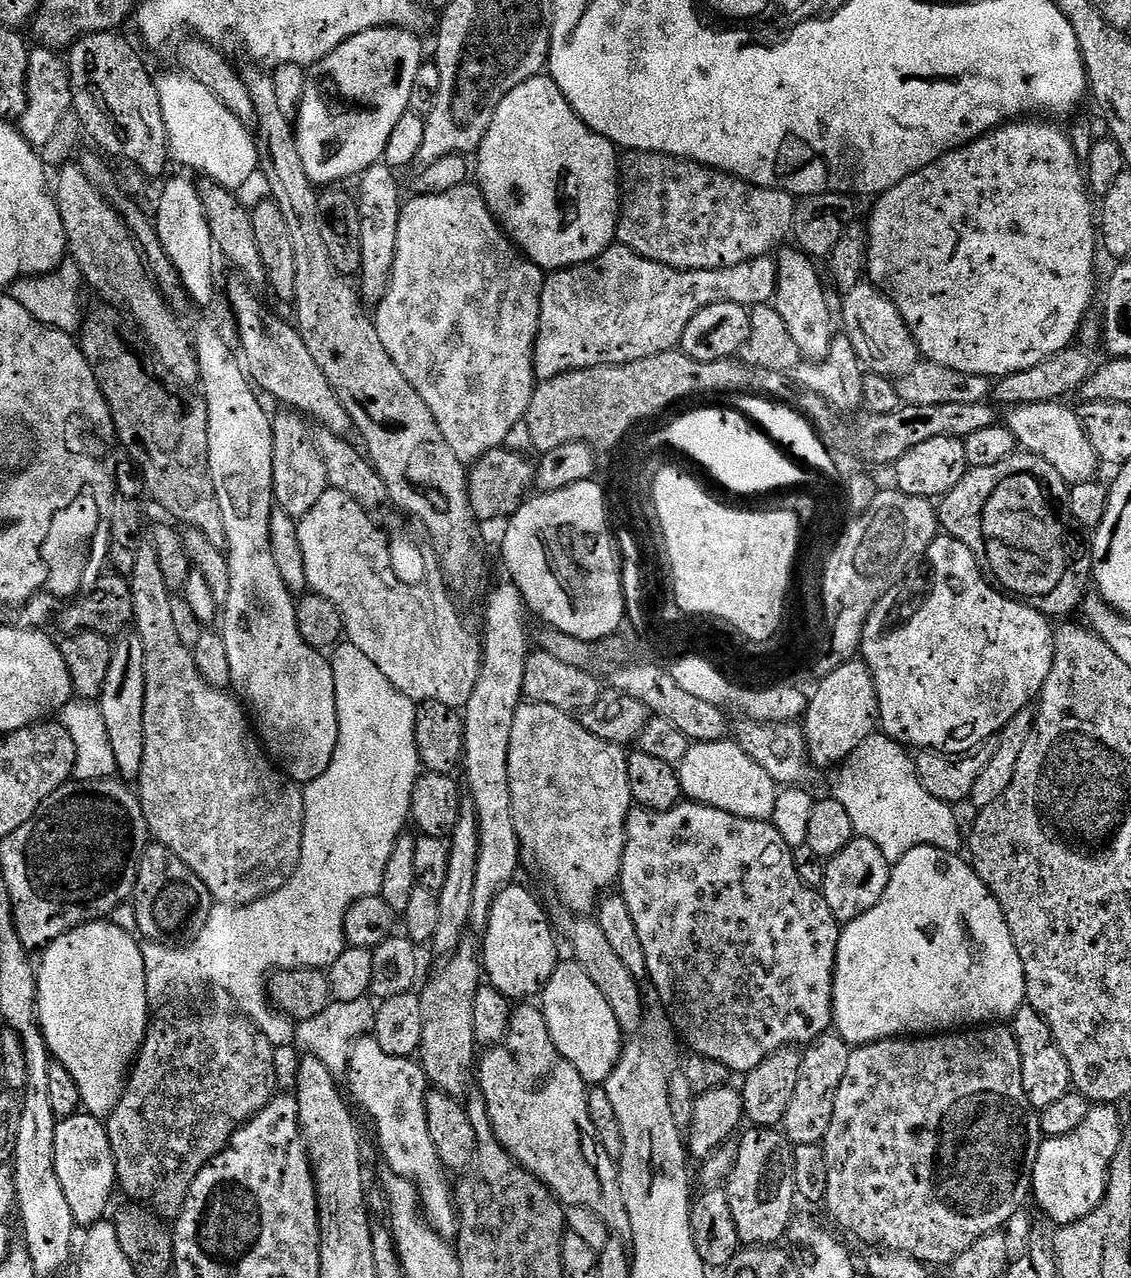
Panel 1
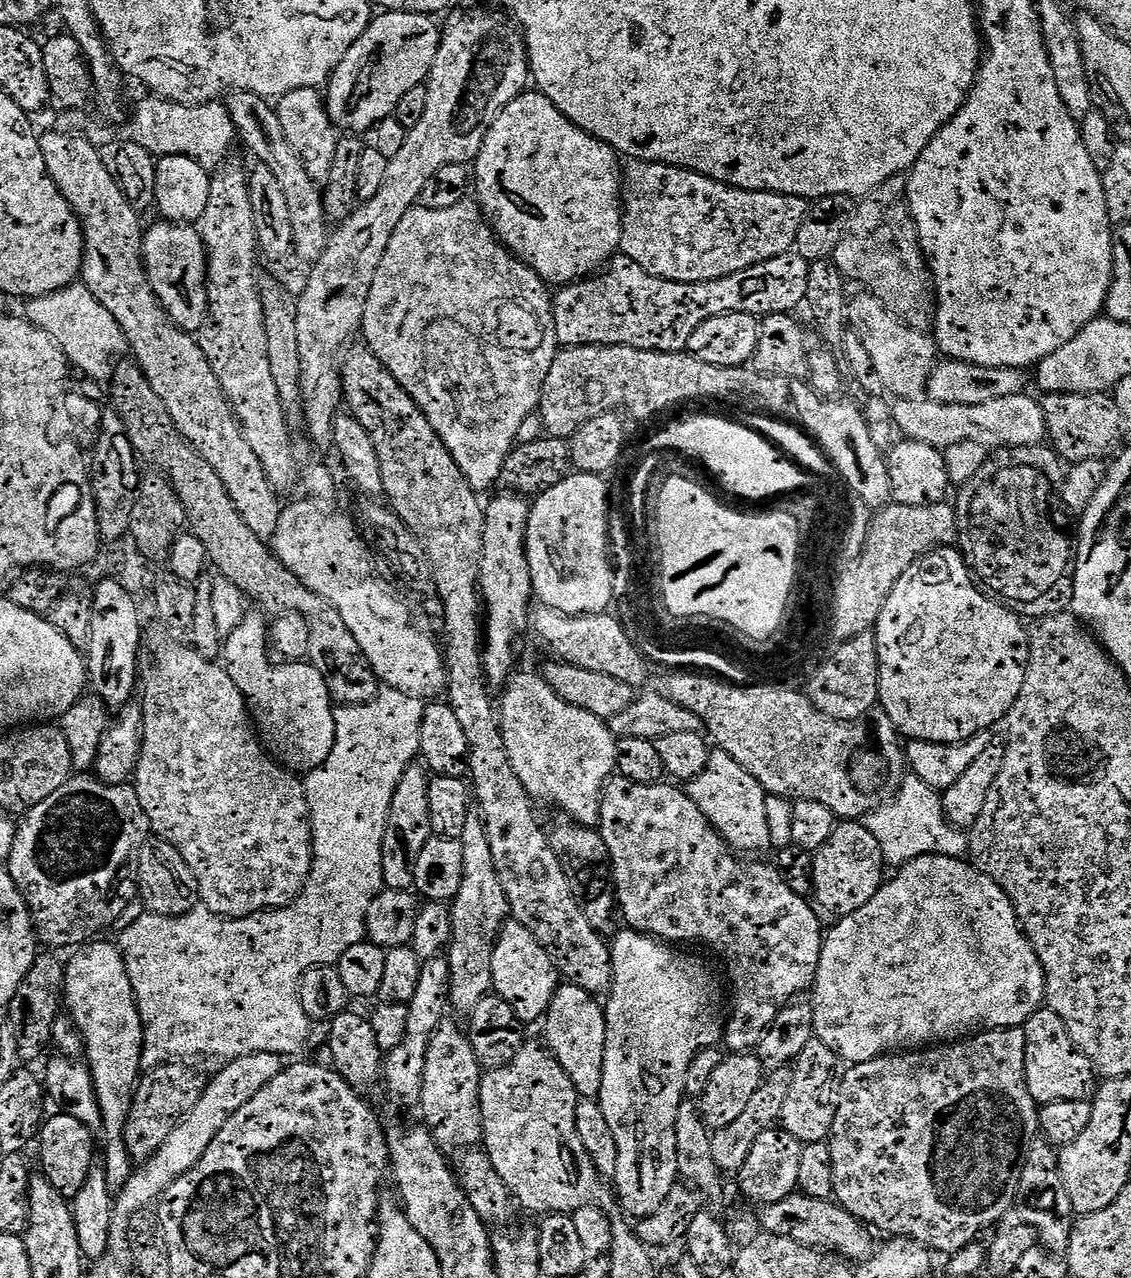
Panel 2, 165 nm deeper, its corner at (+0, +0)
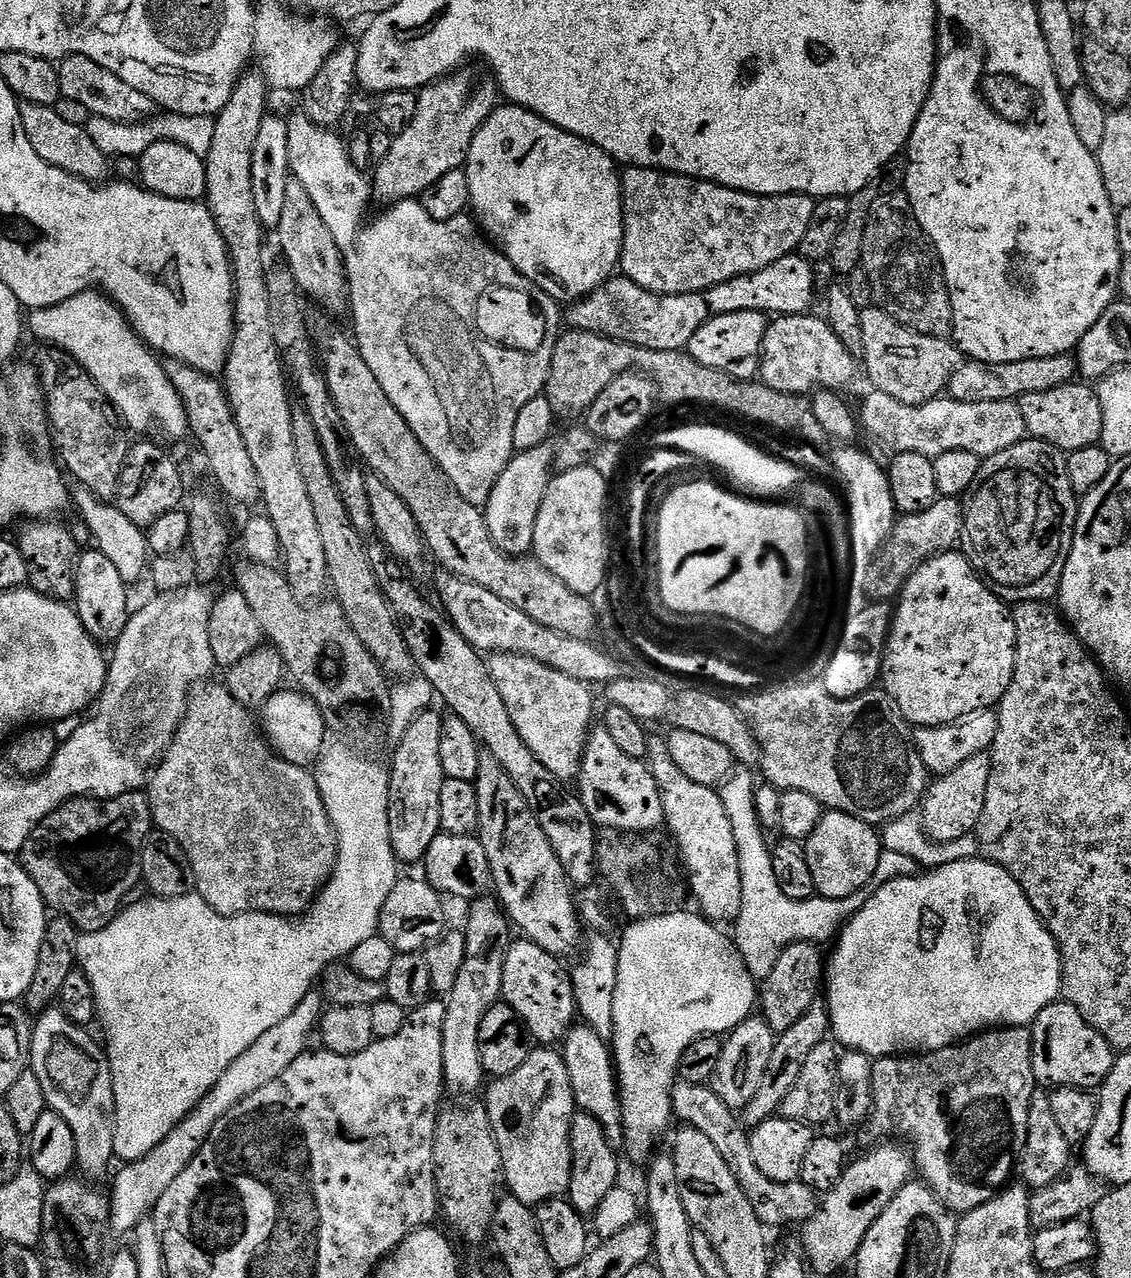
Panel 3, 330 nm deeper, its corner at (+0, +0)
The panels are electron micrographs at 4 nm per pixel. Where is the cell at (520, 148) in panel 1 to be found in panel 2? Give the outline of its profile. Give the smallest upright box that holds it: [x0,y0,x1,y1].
[474,90,622,286]

